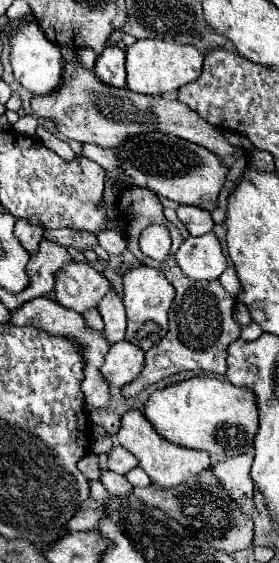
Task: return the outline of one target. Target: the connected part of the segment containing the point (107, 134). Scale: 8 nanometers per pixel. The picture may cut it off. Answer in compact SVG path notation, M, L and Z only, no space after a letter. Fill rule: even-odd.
M59 47L61 59L65 61L63 83L61 89L49 95L31 97L33 115L41 119L51 119L59 135L67 139L75 139L79 143L97 143L101 147L119 147L127 137L137 133L161 131L185 141L207 147L219 157L233 155L235 147L229 145L217 127L209 125L205 119L197 117L193 109L179 103L177 99L139 95L129 89L119 89L111 85L103 85L103 81L89 69L85 69L79 61L75 61L75 49Z

